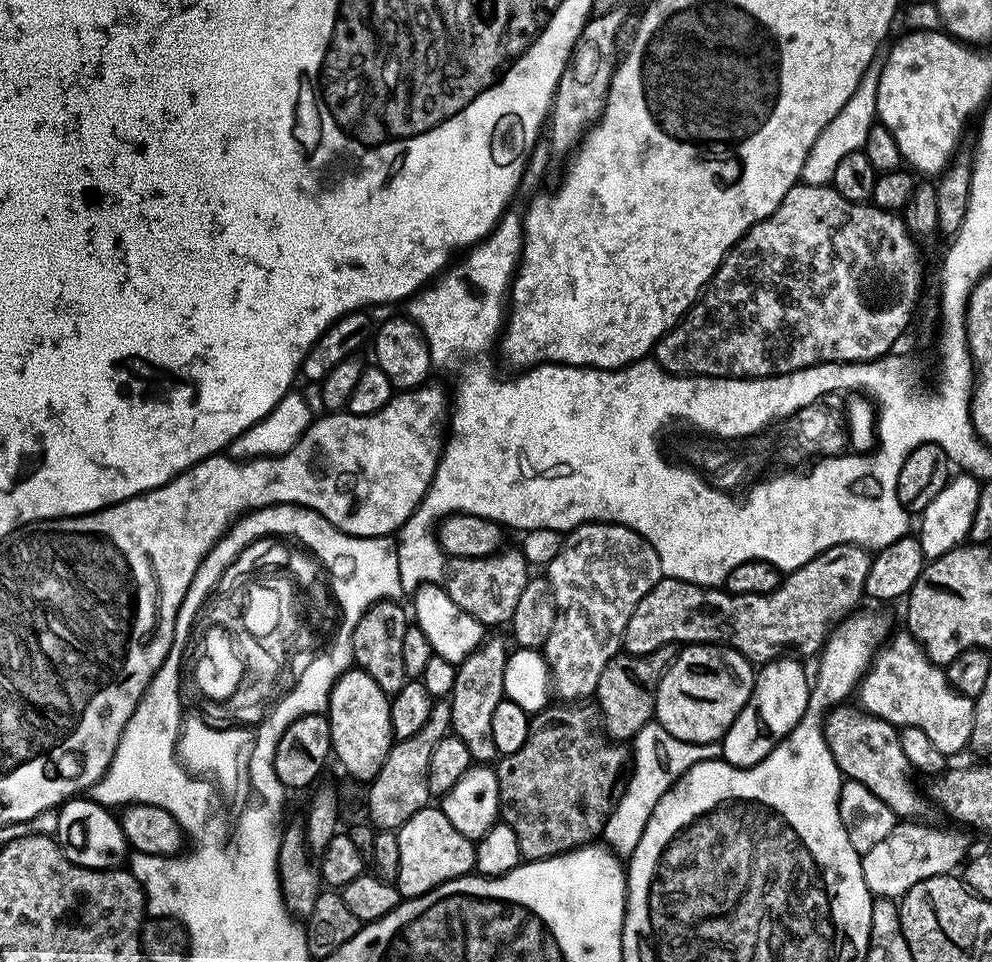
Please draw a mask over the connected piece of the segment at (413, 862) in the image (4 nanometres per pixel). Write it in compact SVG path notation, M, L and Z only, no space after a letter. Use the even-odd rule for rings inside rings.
M429 806L418 810L410 822L406 822L396 832L398 838L398 874L395 878L396 889L400 891L401 897L411 898L421 896L430 890L434 890L440 884L445 884L451 880L457 880L459 876L467 876L476 866L476 845L468 840L454 826L450 826L450 818L441 812L439 807Z

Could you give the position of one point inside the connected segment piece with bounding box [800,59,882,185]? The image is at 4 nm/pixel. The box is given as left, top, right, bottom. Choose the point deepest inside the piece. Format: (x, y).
(846, 133)

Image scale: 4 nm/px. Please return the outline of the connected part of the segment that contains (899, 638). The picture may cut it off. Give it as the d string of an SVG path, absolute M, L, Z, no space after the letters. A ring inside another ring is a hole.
M893 631L880 645L872 658L871 668L859 683L859 707L871 716L895 724L897 729L917 728L952 758L955 752L968 748L968 739L974 726L974 700L961 696L949 682L945 669L935 664L924 652L924 647L914 639L911 632Z

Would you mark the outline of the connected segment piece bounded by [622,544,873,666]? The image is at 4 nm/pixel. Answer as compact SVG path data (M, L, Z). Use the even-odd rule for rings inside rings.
M860 544L830 546L825 552L806 562L806 566L787 573L770 594L734 594L716 586L662 578L656 583L654 590L650 590L650 594L646 594L646 598L642 598L638 606L634 606L634 614L630 614L630 622L626 622L623 651L630 656L641 656L669 646L723 644L738 650L760 666L781 659L787 653L784 652L787 648L792 651L789 653L799 654L801 657L815 657L832 632L861 607L859 604L860 600L865 599L866 574L870 574L872 558L873 553Z

